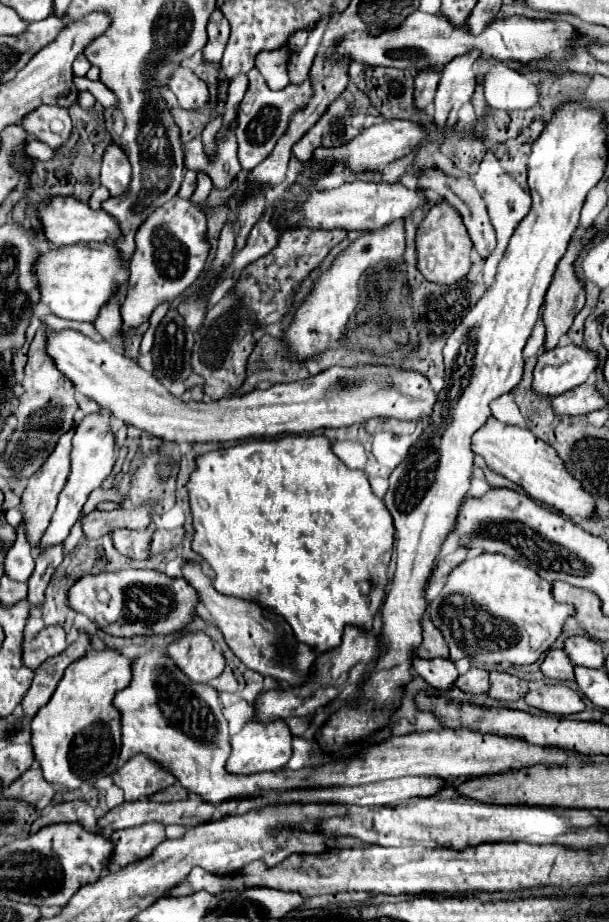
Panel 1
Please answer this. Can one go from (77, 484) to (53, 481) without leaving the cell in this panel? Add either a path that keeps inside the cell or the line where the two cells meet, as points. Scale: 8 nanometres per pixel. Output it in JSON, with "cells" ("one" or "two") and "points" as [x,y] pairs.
{"cells":"two","points":[[37,550],[55,512],[60,492],[64,489],[70,475],[73,429]]}

